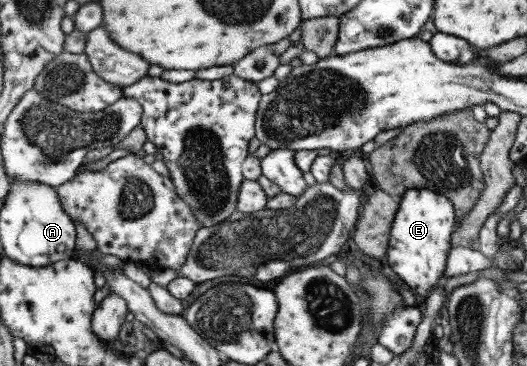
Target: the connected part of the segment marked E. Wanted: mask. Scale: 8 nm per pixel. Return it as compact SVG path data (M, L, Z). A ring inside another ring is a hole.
M406 189L398 200L398 210L390 225L389 249L383 262L415 292L426 298L434 285L442 279L446 267L446 255L450 247L450 235L455 225L452 204L444 195L430 189Z

